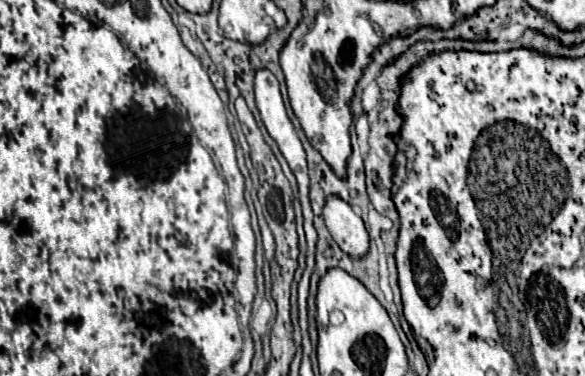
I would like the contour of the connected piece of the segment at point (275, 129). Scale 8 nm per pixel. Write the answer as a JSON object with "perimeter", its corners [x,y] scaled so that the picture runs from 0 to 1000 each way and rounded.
{"perimeter":[[[441,184],[438,189],[438,205],[434,205],[434,247],[438,247],[438,279],[441,279],[441,295],[448,306],[448,322],[462,354],[462,364],[475,380],[479,391],[479,407],[489,418],[499,460],[506,465],[506,481],[509,481],[509,503],[513,503],[513,540],[516,540],[516,572],[520,572],[520,614],[523,614],[523,641],[526,641],[526,668],[537,668],[537,652],[540,652],[540,609],[533,598],[533,551],[530,551],[530,535],[526,535],[526,449],[523,449],[523,407],[520,407],[520,391],[506,359],[506,343],[499,332],[499,322],[492,316],[492,301],[489,301],[489,285],[485,285],[485,269],[482,269],[482,253],[479,253],[479,231],[475,231],[475,210],[465,199],[465,189],[458,184]]]}

